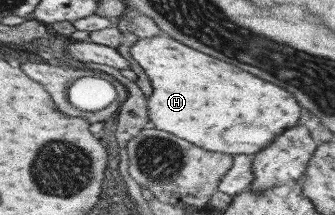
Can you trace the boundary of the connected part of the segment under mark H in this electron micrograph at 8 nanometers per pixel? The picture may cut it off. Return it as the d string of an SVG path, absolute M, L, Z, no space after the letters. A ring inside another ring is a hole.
M160 34L150 38L138 38L138 40L134 41L134 44L130 46L128 53L133 60L138 63L138 66L144 70L148 80L150 80L150 88L152 88L152 92L150 92L148 102L146 102L146 108L148 108L147 121L154 124L156 130L170 132L170 134L174 134L176 138L185 140L186 142L203 148L204 150L230 155L244 154L253 156L258 150L261 151L265 146L268 146L268 144L270 144L280 132L284 132L286 128L296 126L296 120L300 118L301 106L296 106L296 100L294 100L286 90L282 90L282 88L278 88L278 86L274 86L274 84L268 84L268 82L264 82L264 80L260 80L260 78L256 78L256 76L252 76L252 74L248 74L248 72L244 72L244 70L240 70L240 68L236 68L236 66L230 66L230 64L220 62L220 60L214 60L214 58L202 54L202 52L196 52L196 50L192 50L192 48L184 46L184 44L180 44L180 42L170 38L166 34Z

